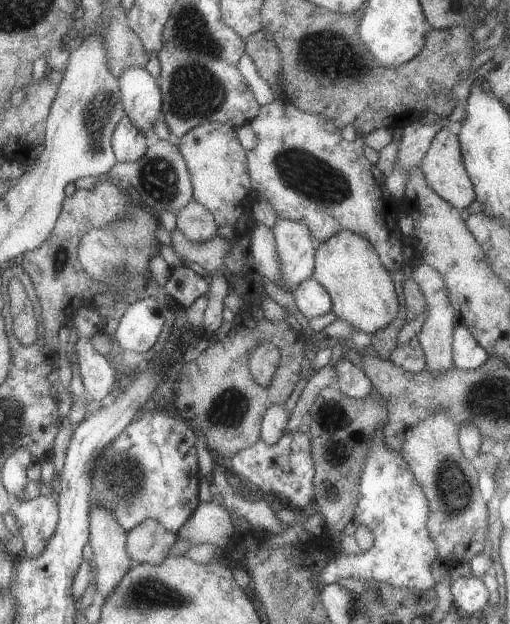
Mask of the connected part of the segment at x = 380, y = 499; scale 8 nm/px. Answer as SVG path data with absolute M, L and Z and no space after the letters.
M382 430L373 436L365 454L357 492L359 498L353 508L352 522L355 526L371 530L371 548L359 554L341 554L329 560L321 574L317 574L317 580L326 585L349 578L355 581L384 582L395 588L432 591L434 578L431 562L438 558L438 554L427 532L428 502L402 457L385 446Z

